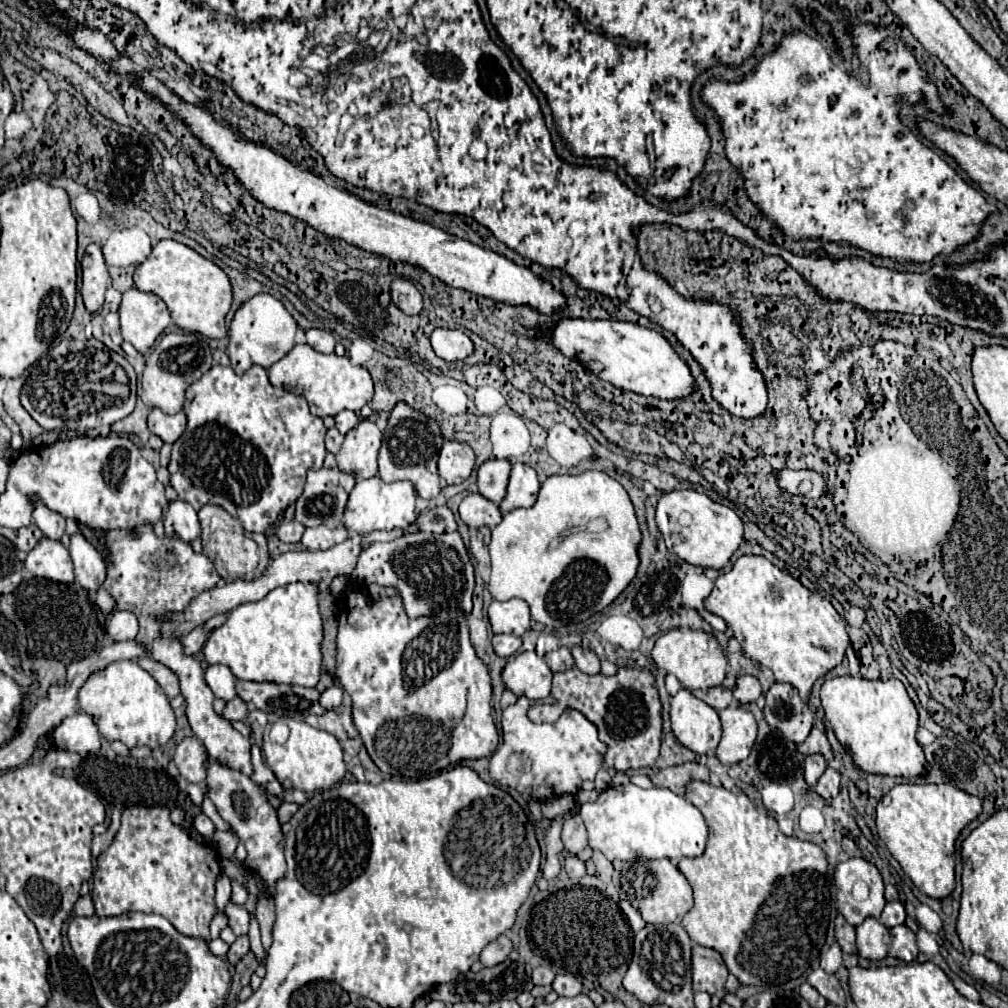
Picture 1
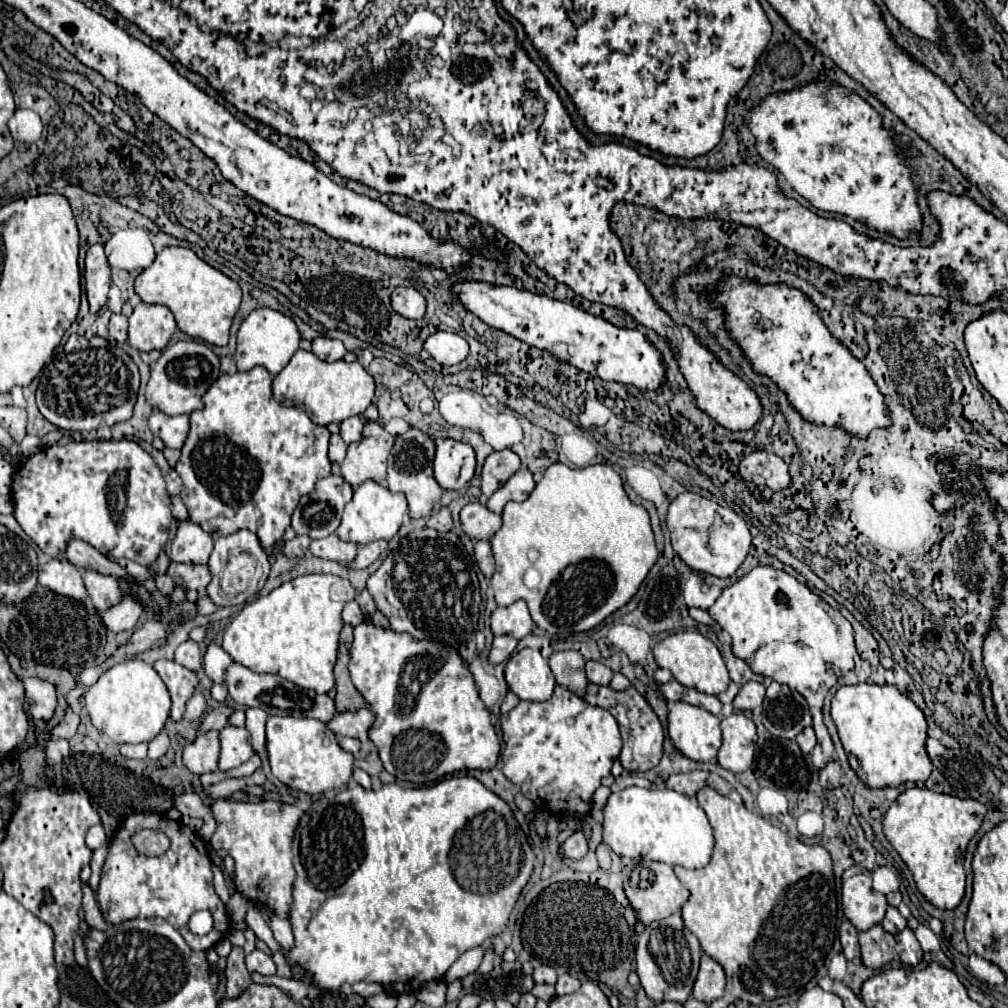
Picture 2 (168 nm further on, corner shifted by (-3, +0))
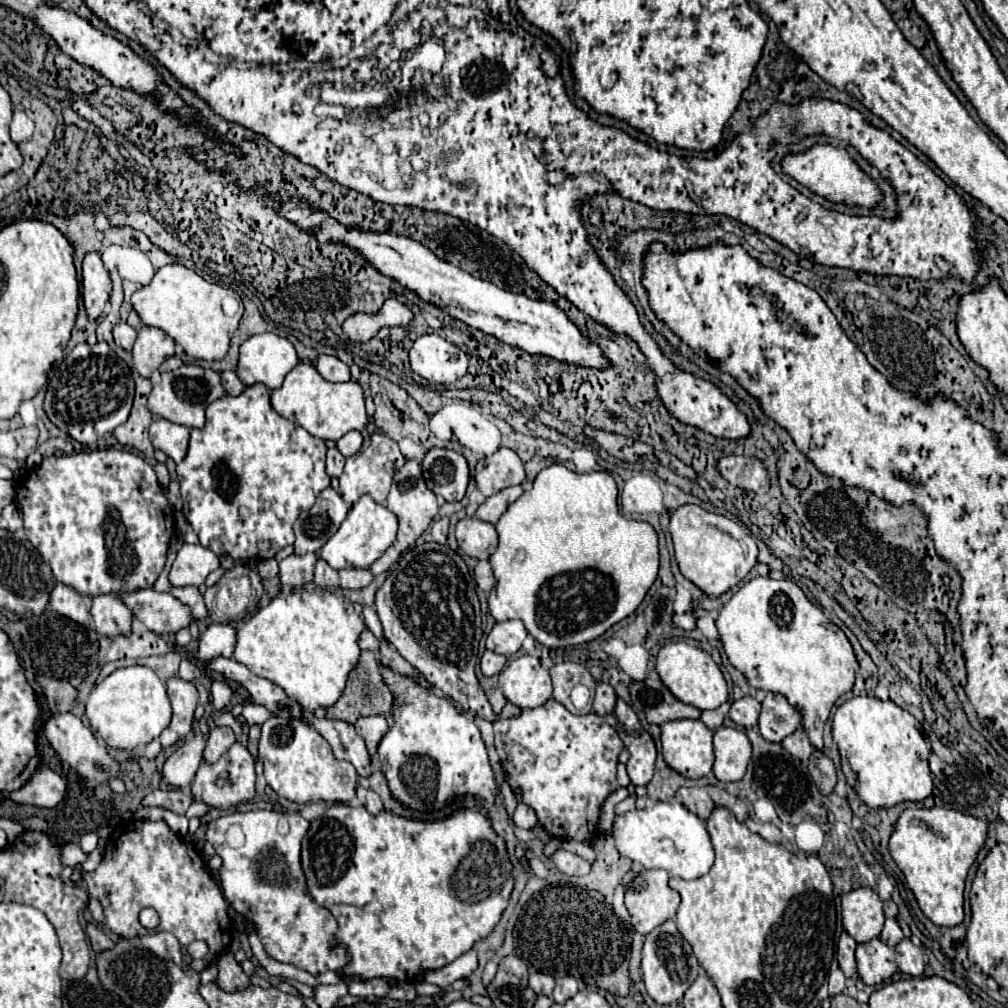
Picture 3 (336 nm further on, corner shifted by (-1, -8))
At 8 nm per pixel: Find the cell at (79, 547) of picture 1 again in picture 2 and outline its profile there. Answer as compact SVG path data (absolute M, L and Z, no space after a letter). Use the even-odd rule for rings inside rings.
M86 570L84 584L86 584L88 596L92 598L98 612L108 610L122 600L122 590L114 576L102 576L102 574Z

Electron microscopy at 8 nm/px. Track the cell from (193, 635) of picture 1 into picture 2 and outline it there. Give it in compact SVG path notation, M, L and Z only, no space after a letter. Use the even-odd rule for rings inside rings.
M186 640L184 644L178 646L176 650L176 662L186 666L188 670L200 670L202 668L202 654L196 642Z

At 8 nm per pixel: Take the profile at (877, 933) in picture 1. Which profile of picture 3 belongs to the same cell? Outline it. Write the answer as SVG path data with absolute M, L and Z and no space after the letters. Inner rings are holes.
M872 938L870 942L858 944L856 960L858 960L858 974L862 982L868 986L882 984L898 970L894 962L894 950L886 946L880 938Z

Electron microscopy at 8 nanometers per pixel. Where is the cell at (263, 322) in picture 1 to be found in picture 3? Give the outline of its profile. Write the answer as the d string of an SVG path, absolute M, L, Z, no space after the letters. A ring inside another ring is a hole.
M264 332L250 336L240 346L236 374L246 386L262 382L274 390L282 386L286 372L290 372L296 364L298 354L292 342L274 332Z

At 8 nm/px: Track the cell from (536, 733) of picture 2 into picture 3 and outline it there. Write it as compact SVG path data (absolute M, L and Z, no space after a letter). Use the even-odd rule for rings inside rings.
M552 698L540 708L524 708L514 718L498 718L494 746L506 782L514 792L522 792L522 802L536 812L550 836L594 842L598 814L604 800L616 790L618 754L624 750L608 718L594 712L574 716Z

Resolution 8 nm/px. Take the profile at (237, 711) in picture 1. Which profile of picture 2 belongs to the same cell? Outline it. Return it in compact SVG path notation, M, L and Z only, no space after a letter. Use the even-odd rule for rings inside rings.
M220 704L216 706L214 710L210 710L204 720L200 722L200 728L198 728L198 734L204 734L204 732L210 732L210 730L222 730L226 724L228 724L228 716L232 714L232 708L228 708L226 704Z

